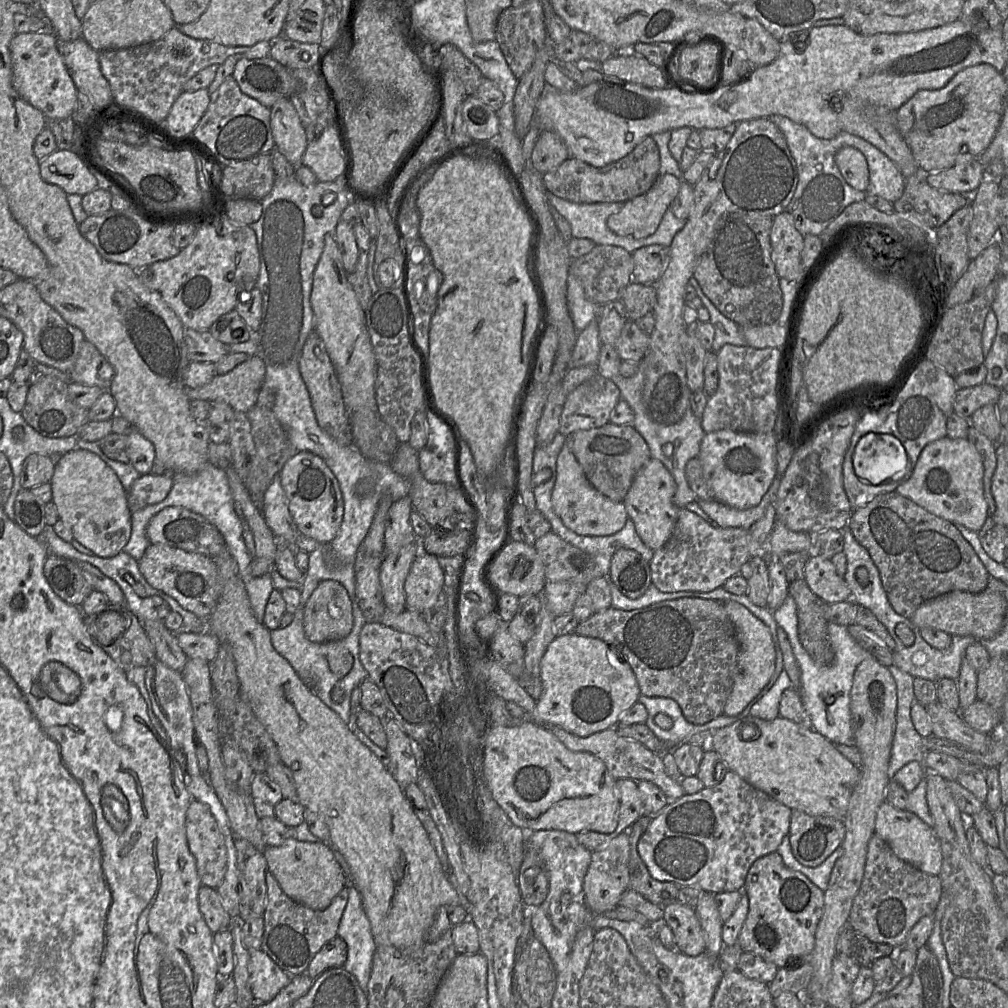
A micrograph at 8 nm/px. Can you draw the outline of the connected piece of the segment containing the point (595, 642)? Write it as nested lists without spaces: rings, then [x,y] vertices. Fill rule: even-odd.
[[[570,633],[556,637],[548,646],[540,662],[542,694],[526,720],[537,724],[554,724],[567,732],[587,737],[596,732],[615,727],[620,715],[634,705],[640,696],[636,676],[623,656],[599,638]]]

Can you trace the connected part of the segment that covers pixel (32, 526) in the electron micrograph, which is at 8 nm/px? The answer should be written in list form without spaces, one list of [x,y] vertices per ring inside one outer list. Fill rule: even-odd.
[[[29,489],[18,493],[14,521],[30,536],[38,538],[46,528],[45,503],[39,501]]]

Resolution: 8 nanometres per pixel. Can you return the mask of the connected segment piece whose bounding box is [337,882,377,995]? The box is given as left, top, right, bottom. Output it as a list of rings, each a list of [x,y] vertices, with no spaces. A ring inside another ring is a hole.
[[[350,882],[347,887],[348,902],[339,923],[337,936],[347,944],[348,955],[343,968],[356,978],[367,995],[372,959],[377,945],[363,909],[360,893]]]

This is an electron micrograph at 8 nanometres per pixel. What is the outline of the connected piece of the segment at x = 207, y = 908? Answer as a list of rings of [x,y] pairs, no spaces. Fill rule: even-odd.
[[[201,885],[198,891],[198,907],[213,934],[230,929],[233,919],[223,908],[216,889]]]

